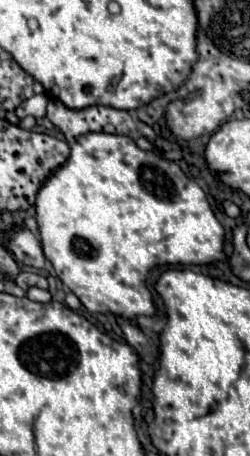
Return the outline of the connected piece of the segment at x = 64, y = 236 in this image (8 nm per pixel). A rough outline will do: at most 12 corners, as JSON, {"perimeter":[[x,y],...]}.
{"perimeter":[[86,133],[36,197],[90,313],[156,315],[154,267],[222,261],[174,161]]}

